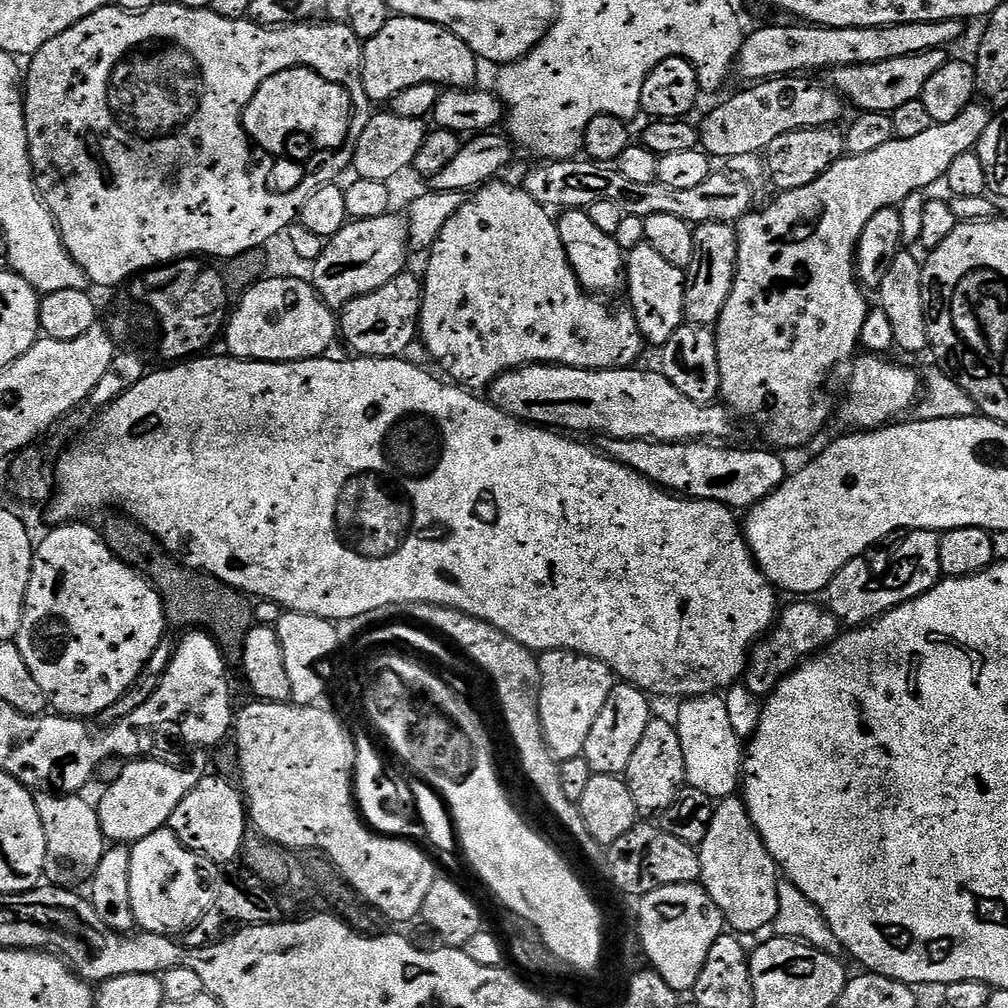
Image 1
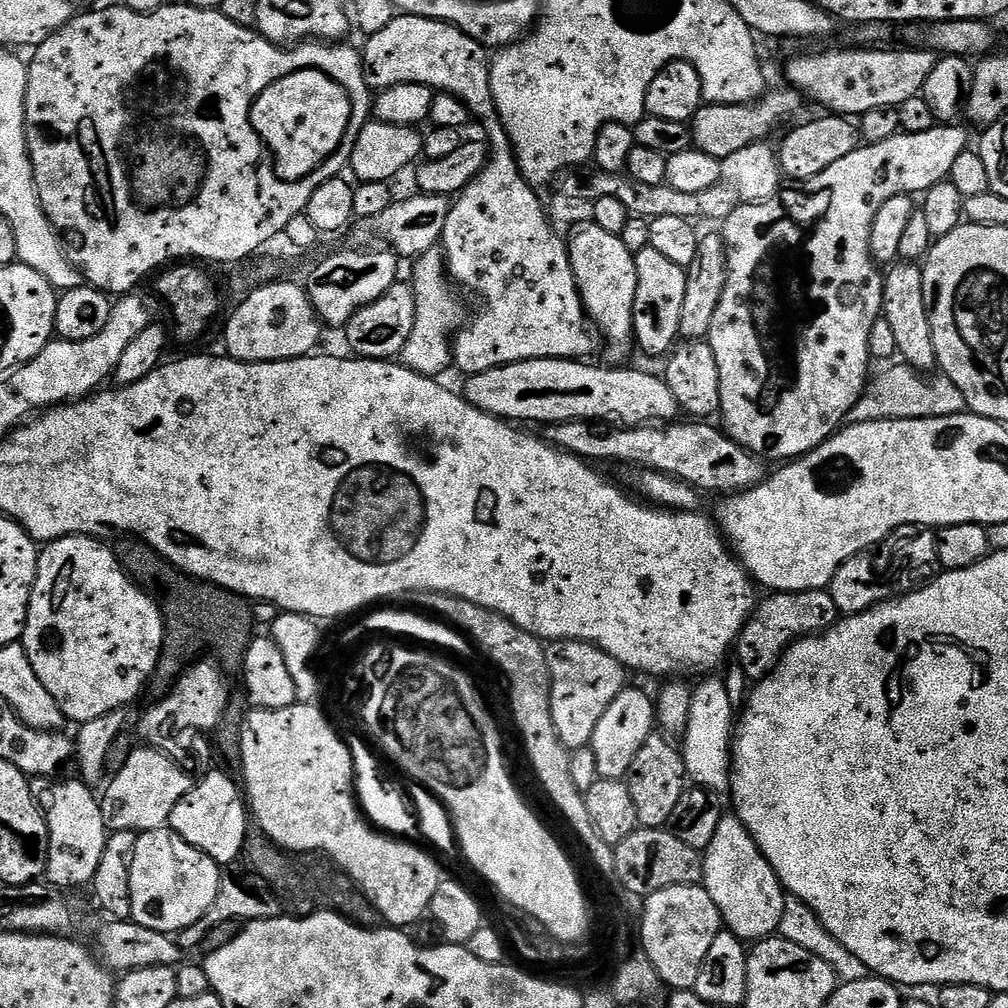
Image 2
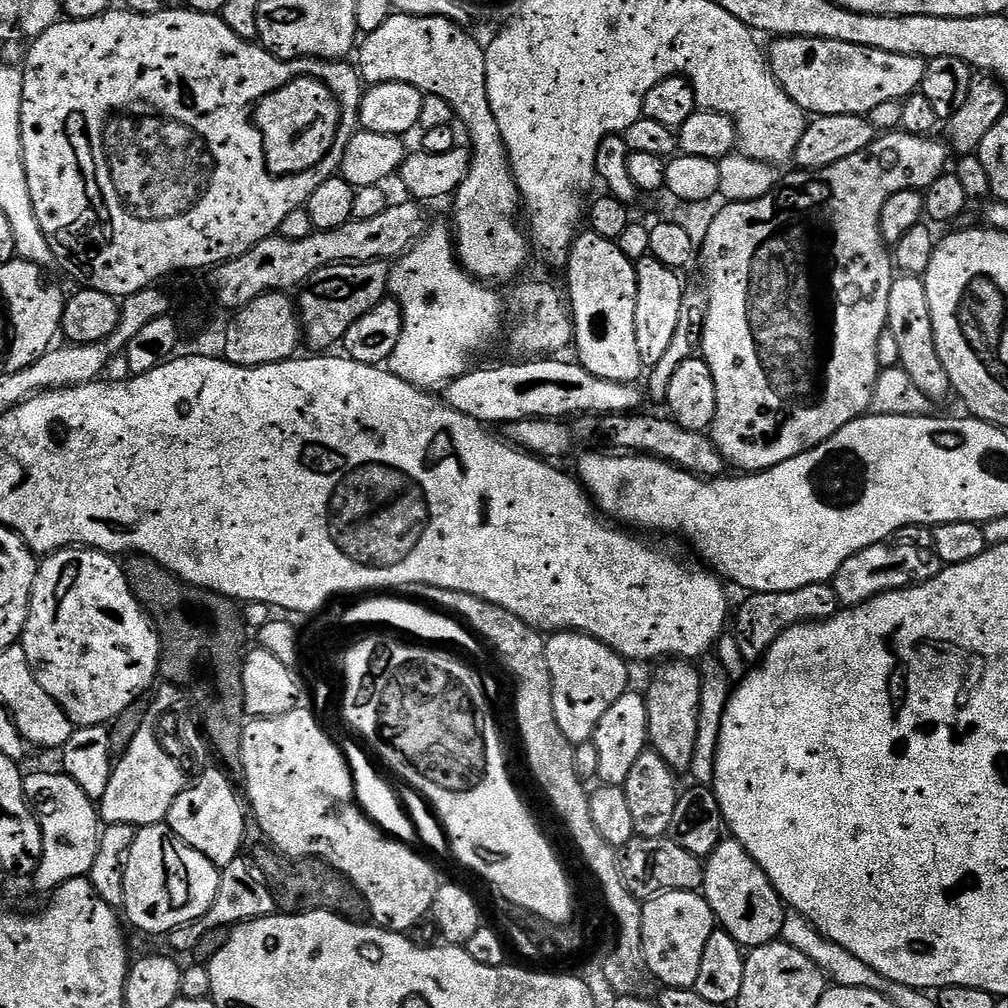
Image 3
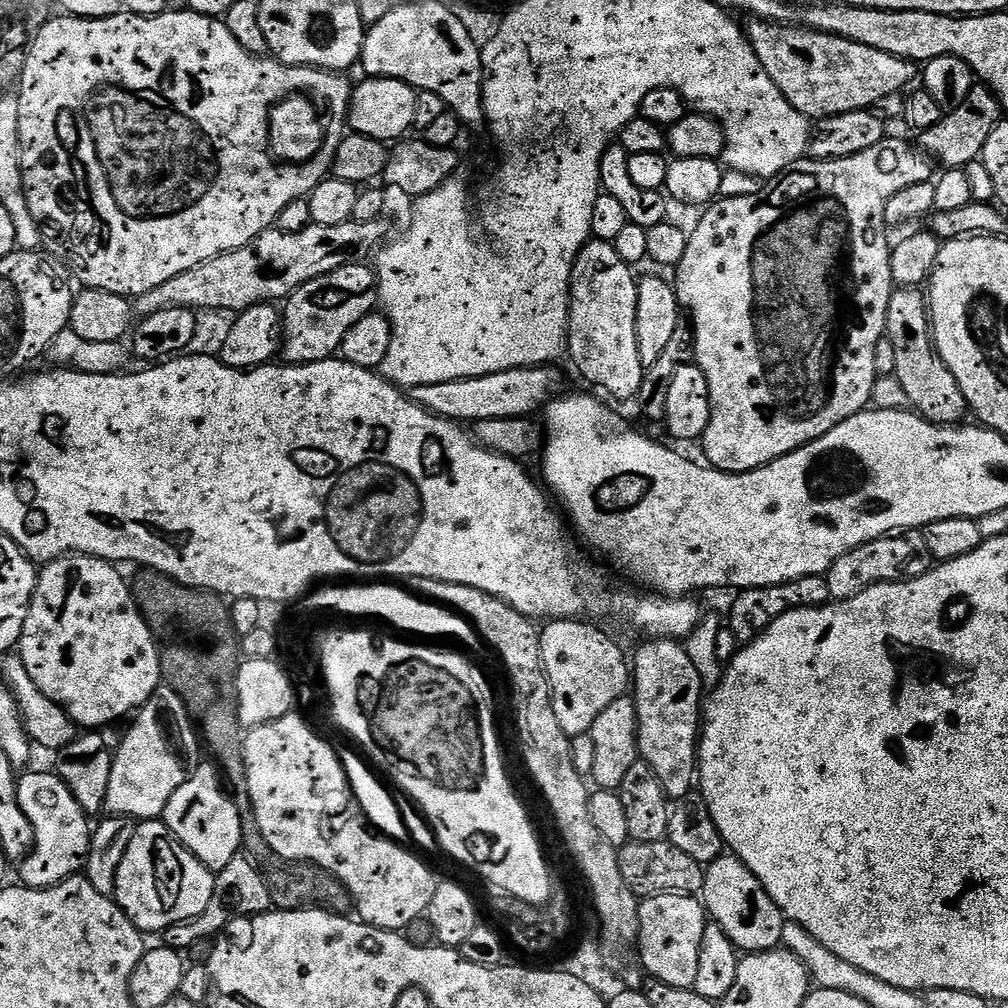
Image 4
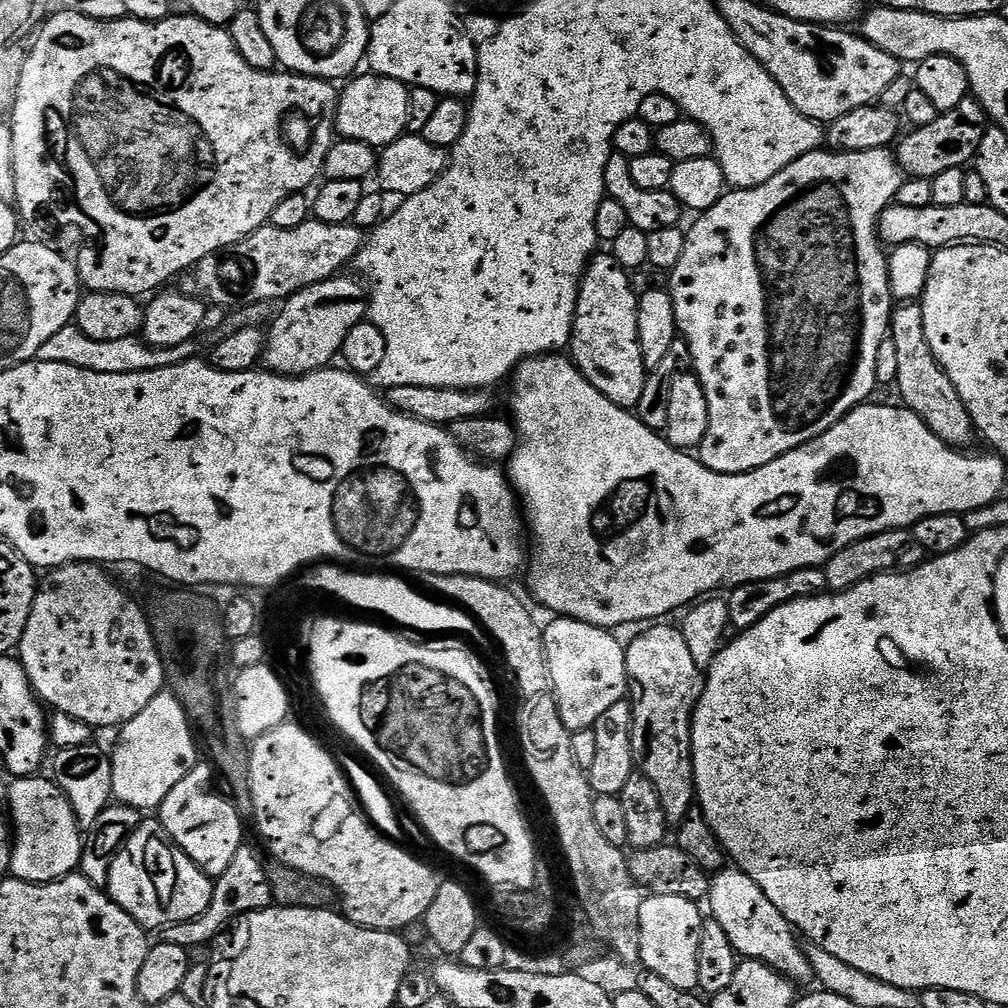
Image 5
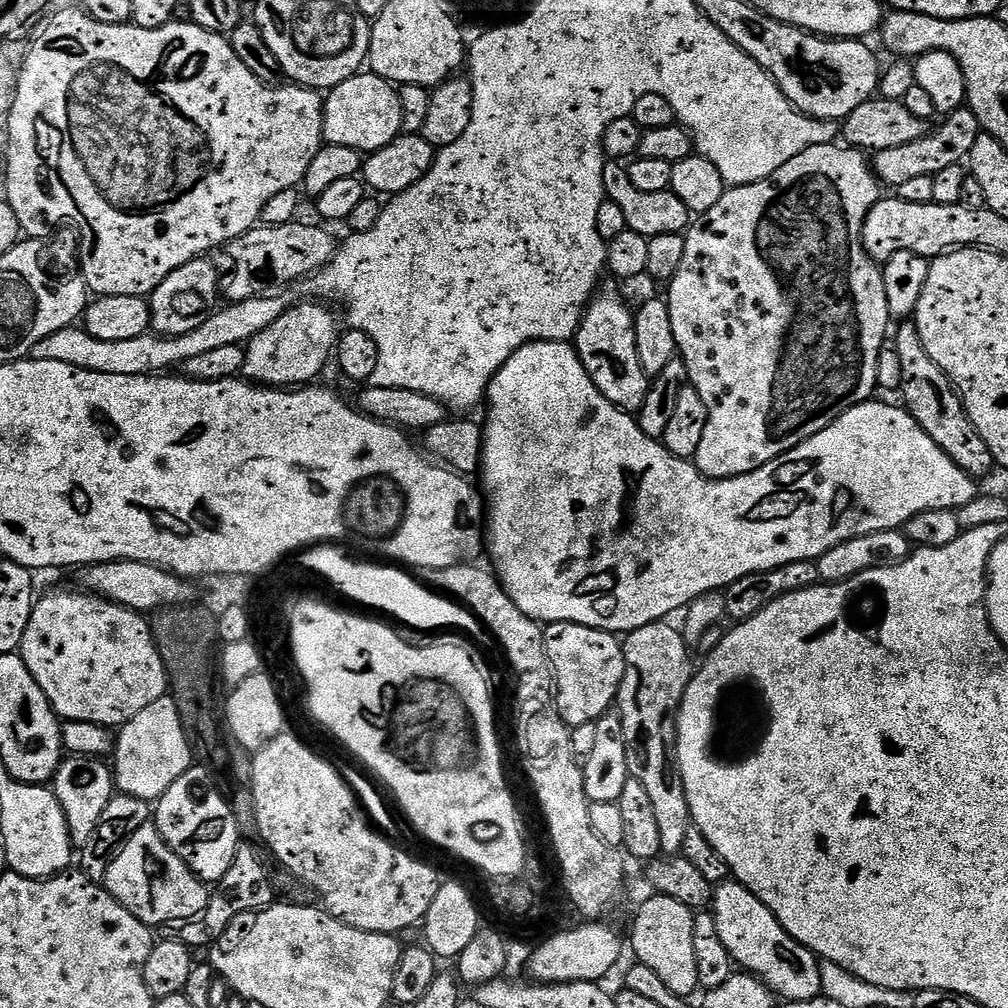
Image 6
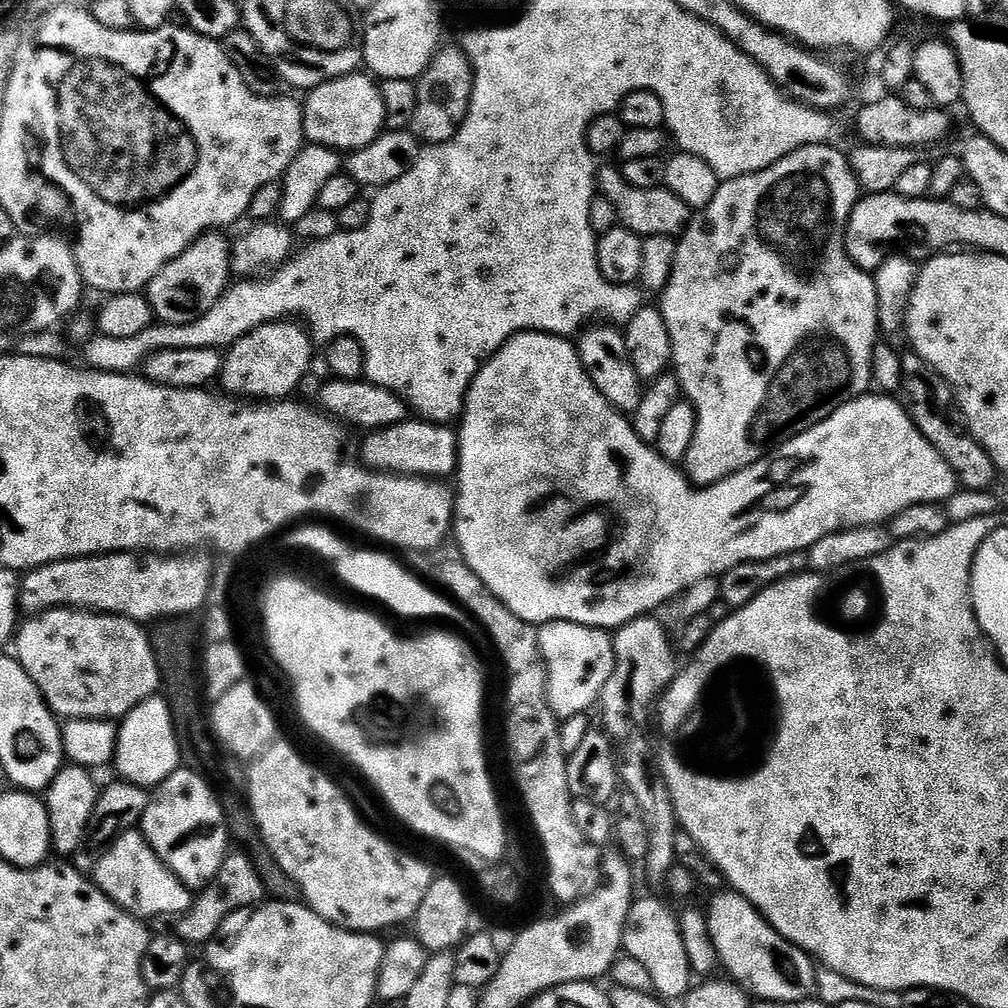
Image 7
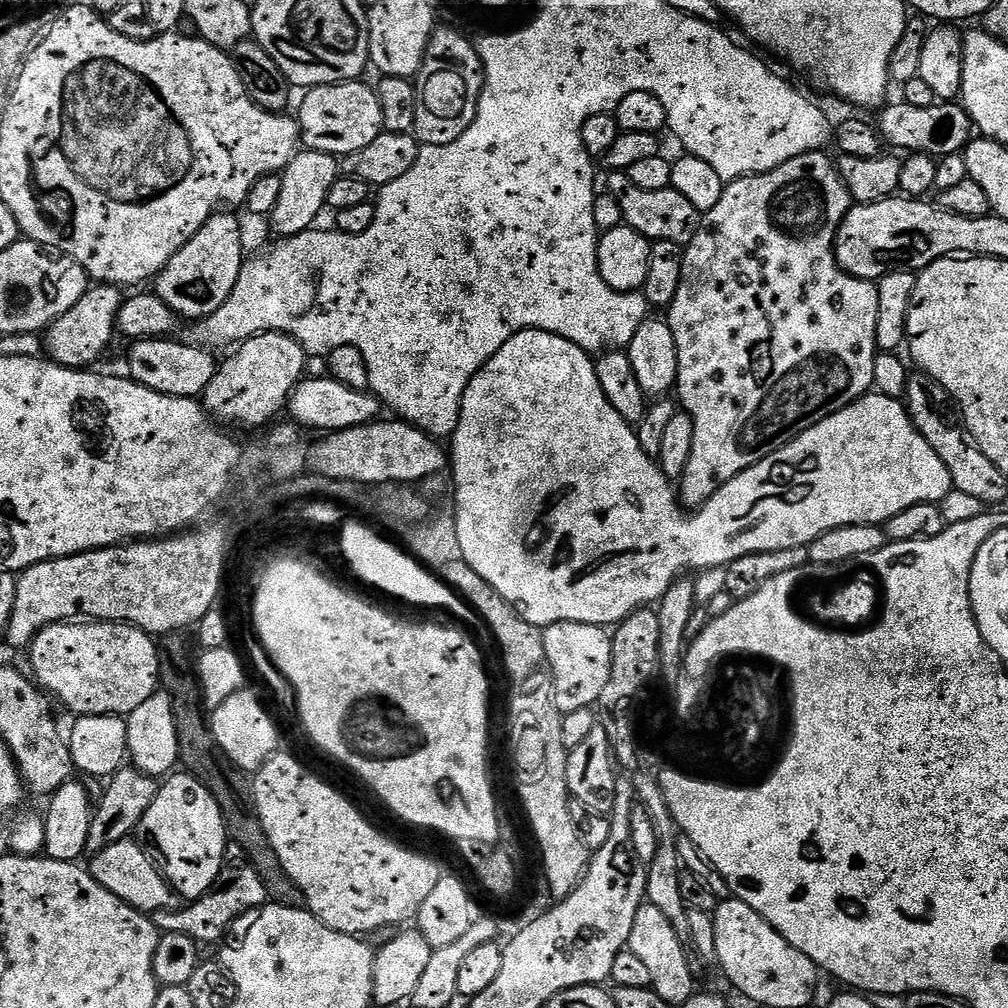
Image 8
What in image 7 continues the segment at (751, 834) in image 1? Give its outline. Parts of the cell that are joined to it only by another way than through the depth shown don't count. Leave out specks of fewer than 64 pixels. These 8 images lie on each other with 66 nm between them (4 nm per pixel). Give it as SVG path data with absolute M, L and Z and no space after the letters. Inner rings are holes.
M731 890L717 891L707 901L706 915L710 938L714 938L723 971L728 971L727 975L745 992L761 1002L813 999L818 968L812 957L782 938L782 934L770 926L768 919L749 900Z

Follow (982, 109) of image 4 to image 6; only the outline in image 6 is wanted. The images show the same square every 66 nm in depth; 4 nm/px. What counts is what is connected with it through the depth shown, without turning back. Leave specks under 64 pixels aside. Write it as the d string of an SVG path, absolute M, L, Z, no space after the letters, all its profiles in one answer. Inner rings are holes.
M965 106L957 112L947 113L941 120L944 121L937 128L935 125L928 135L918 138L918 142L906 142L906 146L894 146L894 150L875 153L874 164L885 189L898 190L902 182L910 182L914 178L932 177L938 174L938 170L946 170L946 166L964 164L967 161L974 142L978 142L982 134L976 115L972 113L971 108Z

